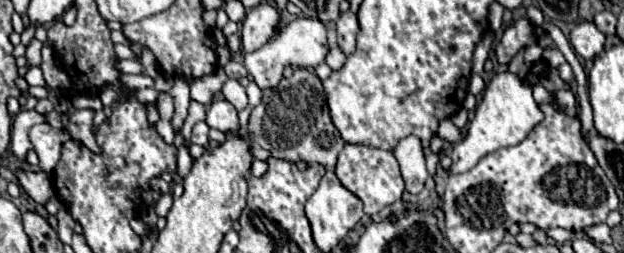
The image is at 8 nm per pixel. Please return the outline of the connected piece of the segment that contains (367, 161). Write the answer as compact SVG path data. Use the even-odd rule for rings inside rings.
M347 144L343 152L339 154L339 162L335 166L335 174L341 180L345 188L355 192L365 204L365 214L373 216L391 206L393 202L401 200L405 184L399 172L399 164L393 156L393 152L383 152L379 148L367 148L361 144Z

